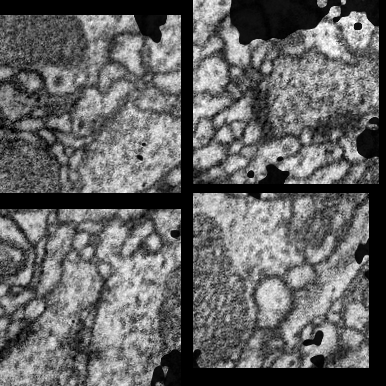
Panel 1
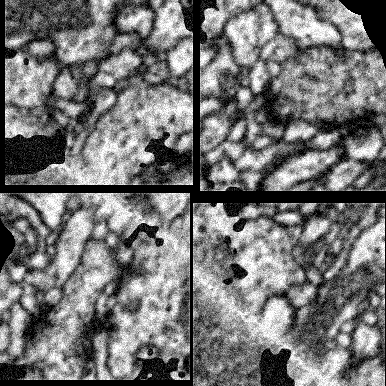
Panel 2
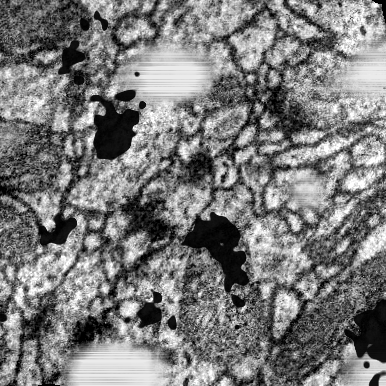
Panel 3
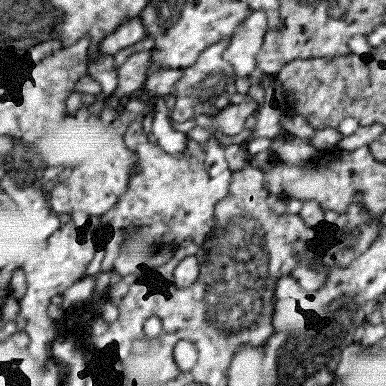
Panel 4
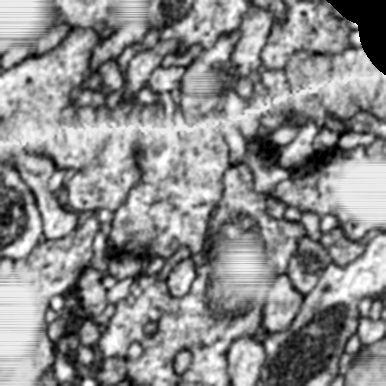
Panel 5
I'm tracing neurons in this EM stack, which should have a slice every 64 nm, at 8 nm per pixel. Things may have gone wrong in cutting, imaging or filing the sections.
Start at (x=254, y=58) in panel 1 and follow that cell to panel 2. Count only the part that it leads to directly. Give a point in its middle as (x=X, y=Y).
(x=282, y=47)

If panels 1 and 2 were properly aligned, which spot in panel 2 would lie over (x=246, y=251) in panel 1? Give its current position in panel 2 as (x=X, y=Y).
(x=254, y=275)

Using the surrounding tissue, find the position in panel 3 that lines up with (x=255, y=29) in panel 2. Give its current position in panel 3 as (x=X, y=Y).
(x=257, y=37)

